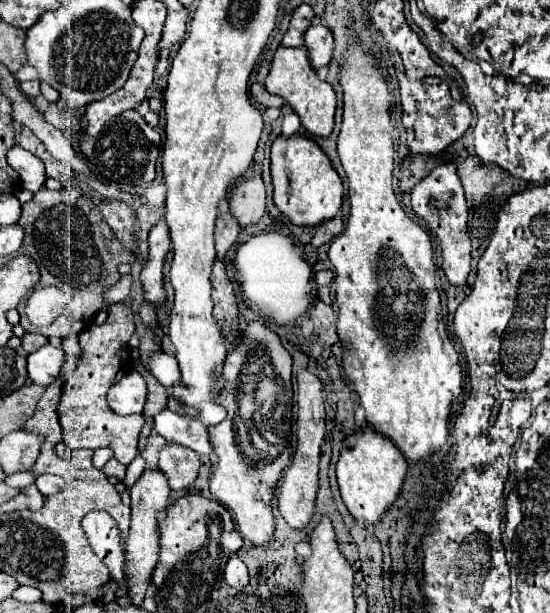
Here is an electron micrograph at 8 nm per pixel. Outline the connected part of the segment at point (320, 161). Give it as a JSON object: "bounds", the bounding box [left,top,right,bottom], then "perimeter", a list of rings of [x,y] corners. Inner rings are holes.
{"bounds":[271,135,343,227],"perimeter":[[[279,135],[273,145],[271,145],[271,177],[273,177],[273,201],[279,207],[281,213],[287,215],[287,219],[293,225],[303,225],[303,227],[317,227],[323,221],[333,219],[339,209],[341,209],[341,197],[343,197],[343,181],[337,175],[337,171],[331,167],[331,161],[327,155],[321,151],[321,147],[303,135],[293,135],[293,137],[283,137]]]}

